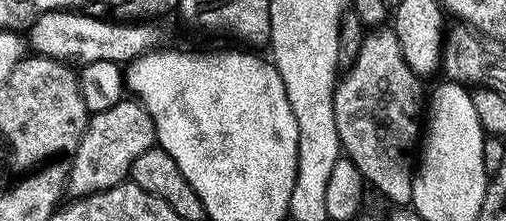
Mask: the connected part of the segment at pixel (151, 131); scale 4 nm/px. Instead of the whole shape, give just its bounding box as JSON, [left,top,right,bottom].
[67,98,157,198]

